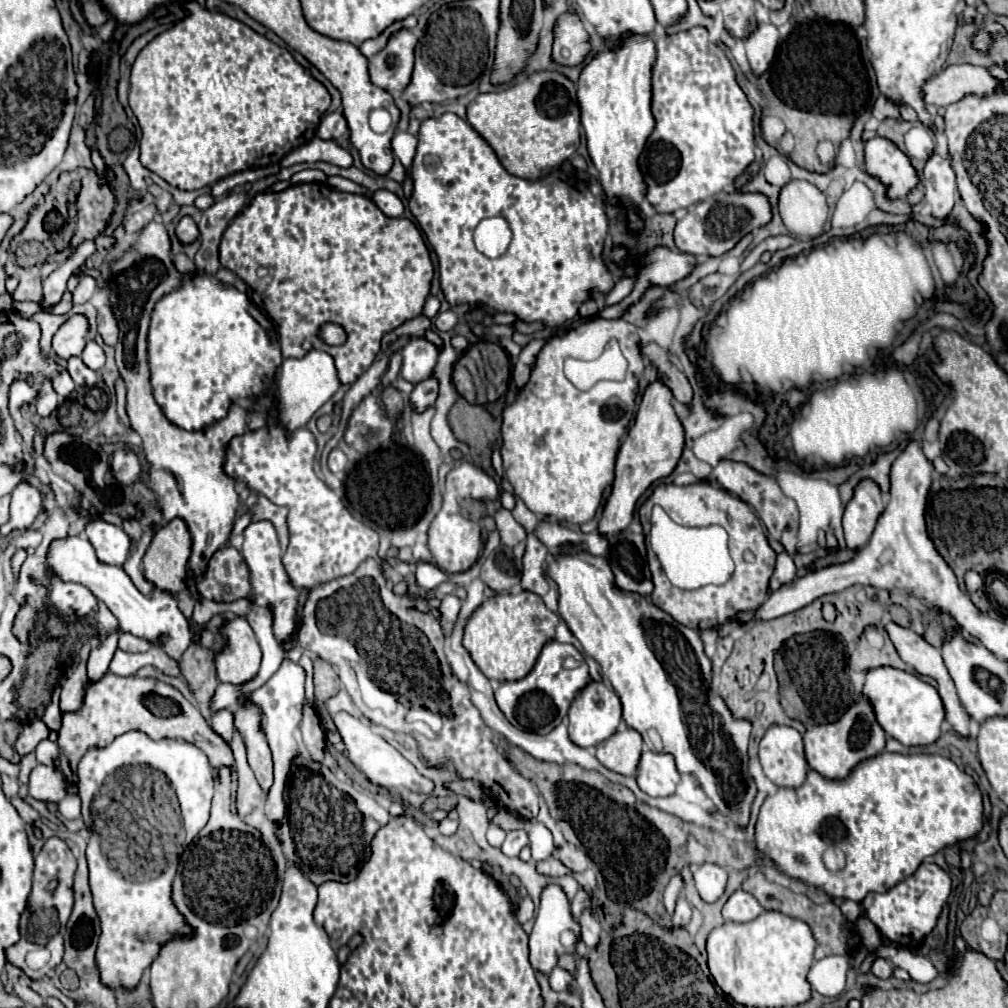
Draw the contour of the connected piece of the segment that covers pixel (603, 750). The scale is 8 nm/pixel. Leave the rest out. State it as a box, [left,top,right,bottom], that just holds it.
[596,729,642,775]

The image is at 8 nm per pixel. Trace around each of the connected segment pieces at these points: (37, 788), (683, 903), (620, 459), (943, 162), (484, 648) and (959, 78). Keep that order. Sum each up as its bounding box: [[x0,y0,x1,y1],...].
[[28,765,66,801],[672,897,692,927],[598,381,684,537],[924,153,956,221],[462,591,560,681],[922,65,996,105]]

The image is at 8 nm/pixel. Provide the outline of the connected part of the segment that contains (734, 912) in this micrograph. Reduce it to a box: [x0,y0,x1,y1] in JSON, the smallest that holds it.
[722,889,764,923]

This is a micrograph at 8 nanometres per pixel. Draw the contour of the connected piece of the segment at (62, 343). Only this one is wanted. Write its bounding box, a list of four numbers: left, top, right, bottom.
[52,315,88,359]

